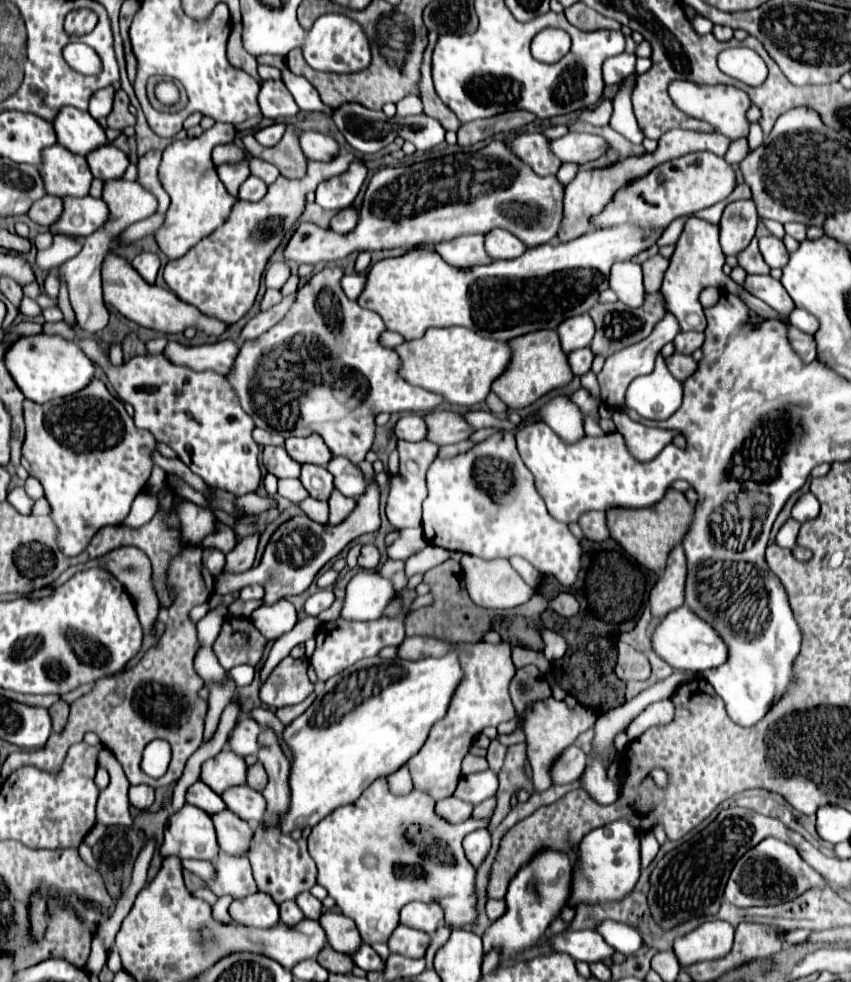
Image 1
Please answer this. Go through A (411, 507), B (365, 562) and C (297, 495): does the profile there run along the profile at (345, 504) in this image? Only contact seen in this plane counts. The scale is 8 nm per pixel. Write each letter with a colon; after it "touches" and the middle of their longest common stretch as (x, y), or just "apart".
A: apart
B: apart
C: apart

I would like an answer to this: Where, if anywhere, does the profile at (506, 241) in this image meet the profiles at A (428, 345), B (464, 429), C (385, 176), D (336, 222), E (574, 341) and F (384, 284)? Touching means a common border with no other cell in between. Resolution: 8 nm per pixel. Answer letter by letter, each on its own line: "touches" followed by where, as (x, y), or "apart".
A: apart
B: apart
C: touches (509, 232)
D: apart
E: apart
F: touches (509, 258)

